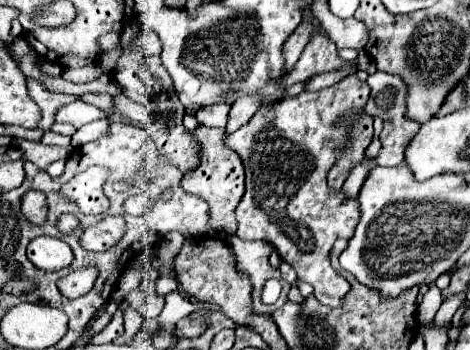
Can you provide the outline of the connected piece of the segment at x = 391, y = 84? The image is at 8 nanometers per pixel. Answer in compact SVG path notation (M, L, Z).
M373 73L369 75L367 79L369 87L371 87L371 97L369 97L369 103L365 105L365 113L371 115L371 117L381 117L383 119L383 131L379 135L379 141L383 145L379 157L377 157L377 163L379 165L399 165L403 163L403 151L407 147L407 143L417 135L419 131L419 123L413 121L413 119L407 119L405 111L407 111L407 103L405 103L405 97L407 97L407 83L399 77L399 75L389 75L389 73Z

